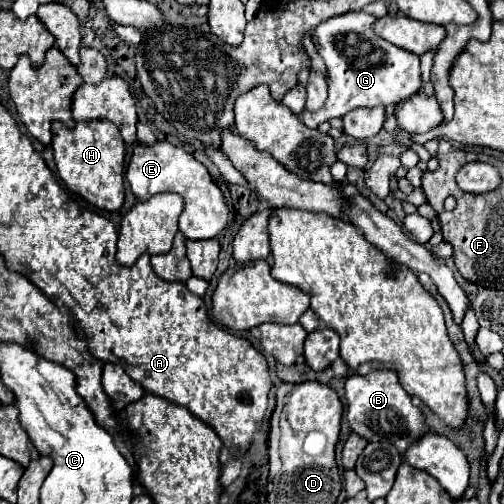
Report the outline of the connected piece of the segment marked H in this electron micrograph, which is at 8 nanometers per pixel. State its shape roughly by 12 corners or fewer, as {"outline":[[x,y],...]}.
{"outline":[[109,120],[53,122],[57,174],[101,210],[125,198]]}

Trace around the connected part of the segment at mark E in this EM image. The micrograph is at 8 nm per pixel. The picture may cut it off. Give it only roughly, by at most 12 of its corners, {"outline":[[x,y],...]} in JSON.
{"outline":[[167,140],[137,142],[125,176],[139,200],[175,192],[178,229],[215,238],[225,198],[207,168]]}

